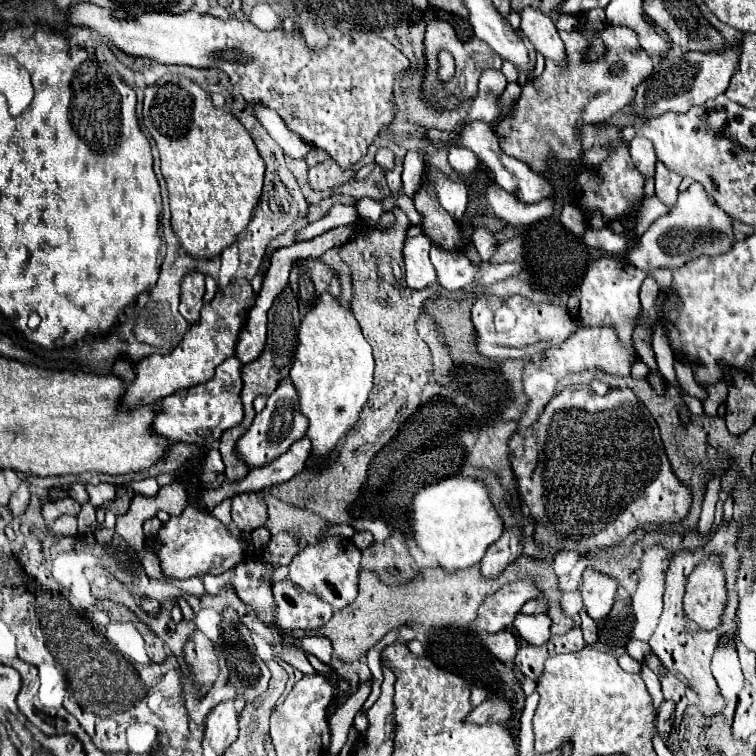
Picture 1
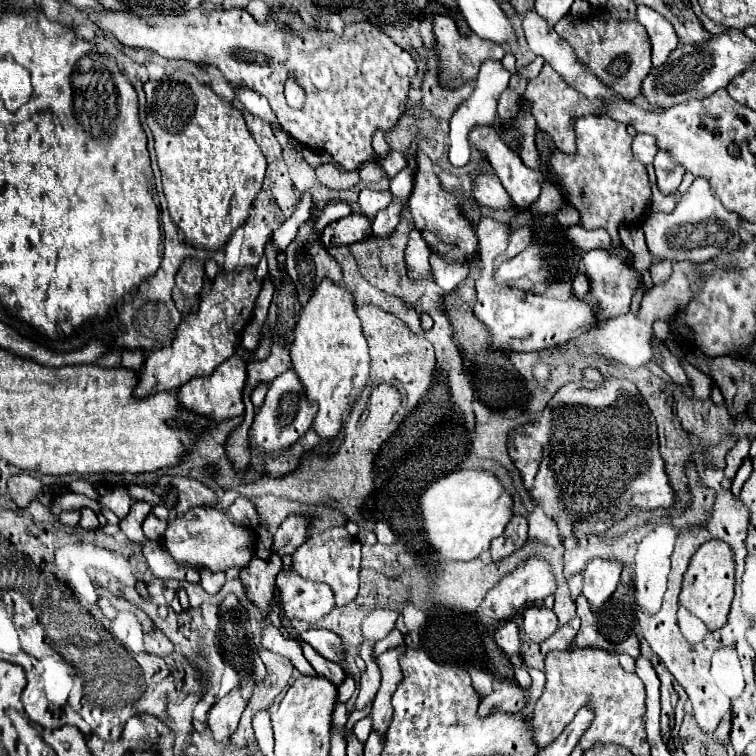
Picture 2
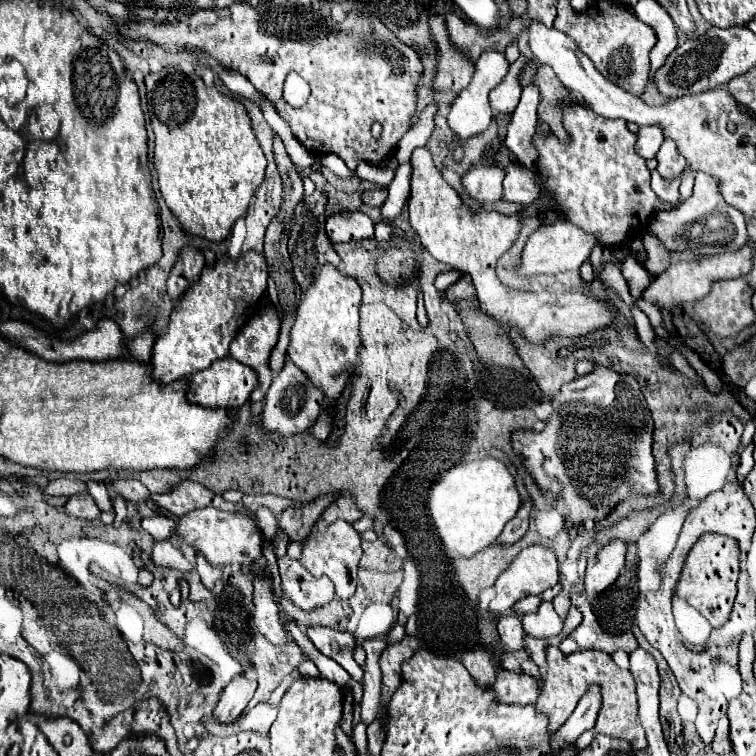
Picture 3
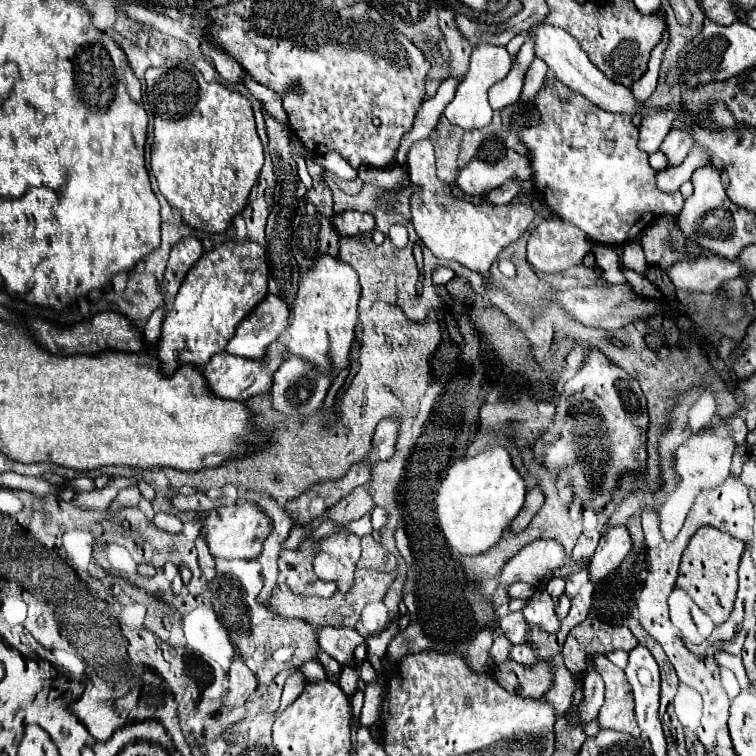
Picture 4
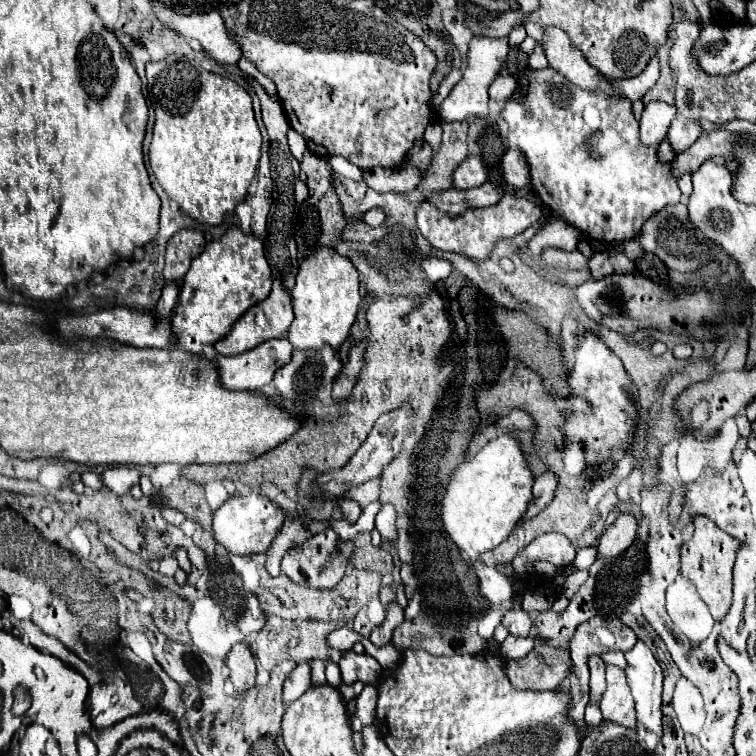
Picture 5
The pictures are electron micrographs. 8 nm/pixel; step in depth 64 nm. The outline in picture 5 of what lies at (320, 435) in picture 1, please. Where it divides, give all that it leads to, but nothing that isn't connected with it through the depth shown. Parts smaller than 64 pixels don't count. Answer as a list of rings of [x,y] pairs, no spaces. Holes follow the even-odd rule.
[[[318,246],[298,262],[296,284],[290,294],[296,318],[288,330],[288,340],[294,348],[320,348],[320,344],[330,344],[338,350],[350,334],[362,300],[358,270],[350,258],[330,246]]]

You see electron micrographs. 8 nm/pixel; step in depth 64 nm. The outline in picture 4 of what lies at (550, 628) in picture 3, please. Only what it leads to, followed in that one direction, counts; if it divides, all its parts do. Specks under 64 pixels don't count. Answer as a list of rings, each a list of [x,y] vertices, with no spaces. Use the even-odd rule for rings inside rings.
[[[534,592],[522,614],[530,626],[542,626],[548,632],[556,632],[556,628],[560,628],[560,620],[554,614],[554,600],[548,592]]]

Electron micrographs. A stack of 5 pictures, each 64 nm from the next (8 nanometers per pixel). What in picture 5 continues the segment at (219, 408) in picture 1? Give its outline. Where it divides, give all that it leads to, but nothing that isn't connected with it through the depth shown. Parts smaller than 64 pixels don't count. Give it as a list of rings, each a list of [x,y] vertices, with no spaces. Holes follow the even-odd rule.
[[[272,338],[256,348],[238,356],[214,356],[220,380],[232,390],[262,390],[274,378],[274,372],[282,368],[294,346],[288,338]]]

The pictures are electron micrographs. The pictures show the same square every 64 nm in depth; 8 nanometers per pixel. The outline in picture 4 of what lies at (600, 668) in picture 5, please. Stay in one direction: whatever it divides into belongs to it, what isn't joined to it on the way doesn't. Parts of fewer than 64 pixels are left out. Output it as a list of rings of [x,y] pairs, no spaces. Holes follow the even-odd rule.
[[[590,664],[586,674],[588,676],[584,678],[584,708],[580,708],[580,712],[576,712],[576,720],[580,720],[582,724],[596,718],[598,710],[604,702],[604,680],[598,674],[596,664]]]

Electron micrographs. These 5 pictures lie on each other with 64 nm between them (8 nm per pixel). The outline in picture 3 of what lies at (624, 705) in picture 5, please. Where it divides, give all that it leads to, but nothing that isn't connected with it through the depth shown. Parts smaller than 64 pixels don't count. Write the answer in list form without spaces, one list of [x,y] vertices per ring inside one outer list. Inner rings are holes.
[[[548,648],[548,666],[544,672],[544,684],[536,700],[536,710],[544,712],[550,718],[548,730],[556,732],[564,724],[564,720],[568,720],[580,696],[584,696],[584,686],[592,682],[602,686],[602,708],[598,712],[594,730],[608,736],[620,736],[632,742],[634,748],[644,750],[646,738],[640,728],[640,722],[636,720],[636,686],[632,684],[632,674],[628,670],[618,668],[612,662],[610,654],[598,650],[584,650],[584,652],[574,652],[572,656],[562,656],[558,648]]]

